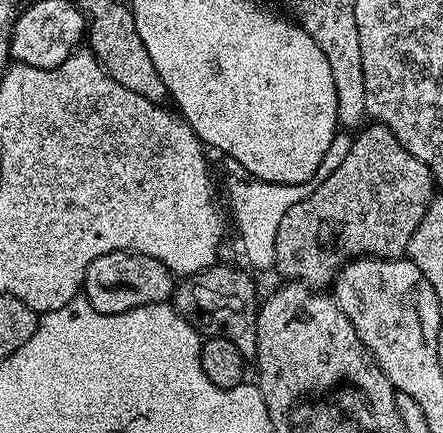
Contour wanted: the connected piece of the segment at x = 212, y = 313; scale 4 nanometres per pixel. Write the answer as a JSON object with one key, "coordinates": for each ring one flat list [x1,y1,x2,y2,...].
{"coordinates":[[216,265,207,271,186,276,175,288,173,306,182,319,193,324,200,336,225,337,225,341,233,341,233,345,237,345,244,360,255,359,257,298,255,299,255,283,245,272,238,271,235,267]]}

